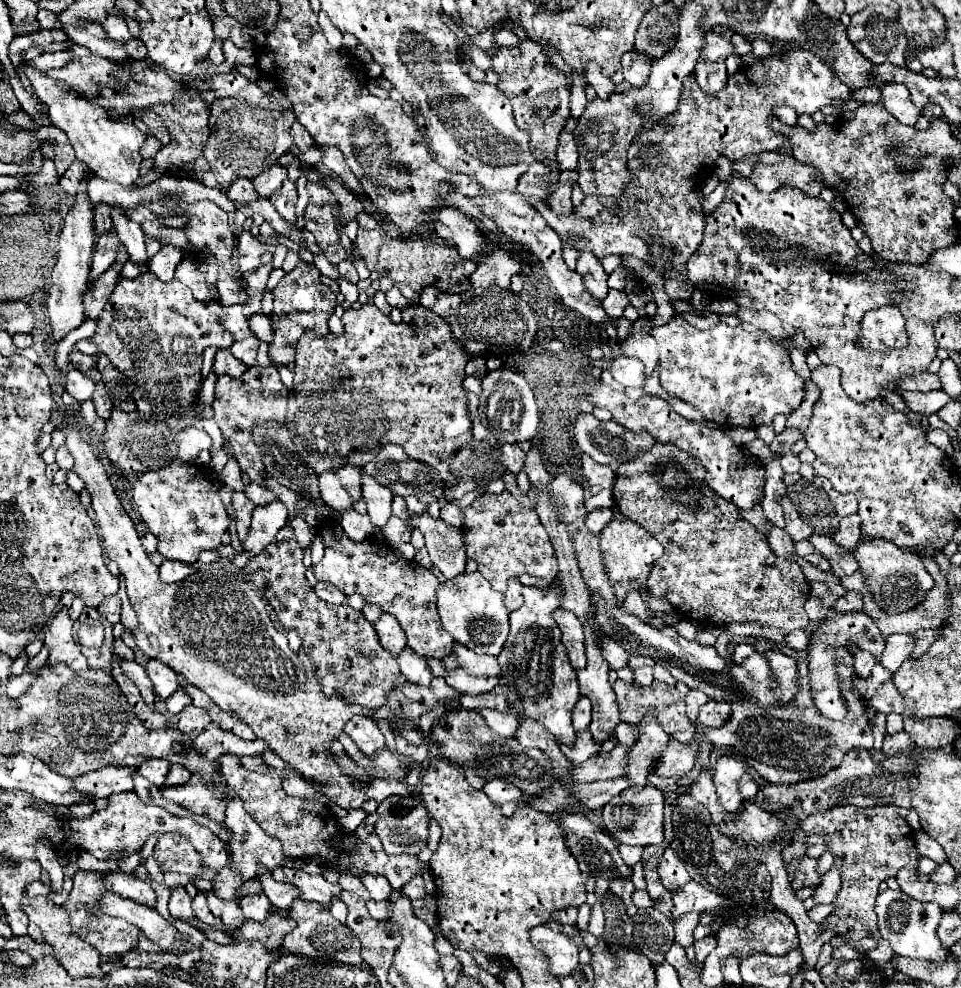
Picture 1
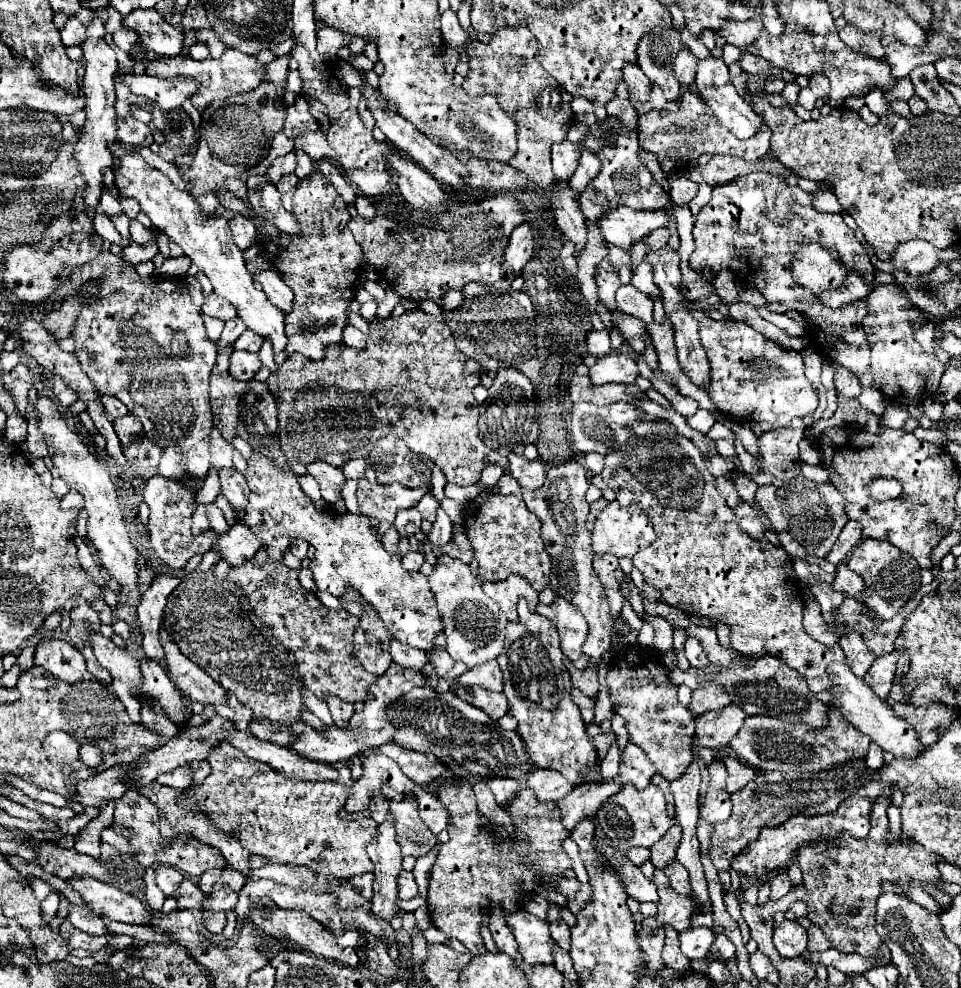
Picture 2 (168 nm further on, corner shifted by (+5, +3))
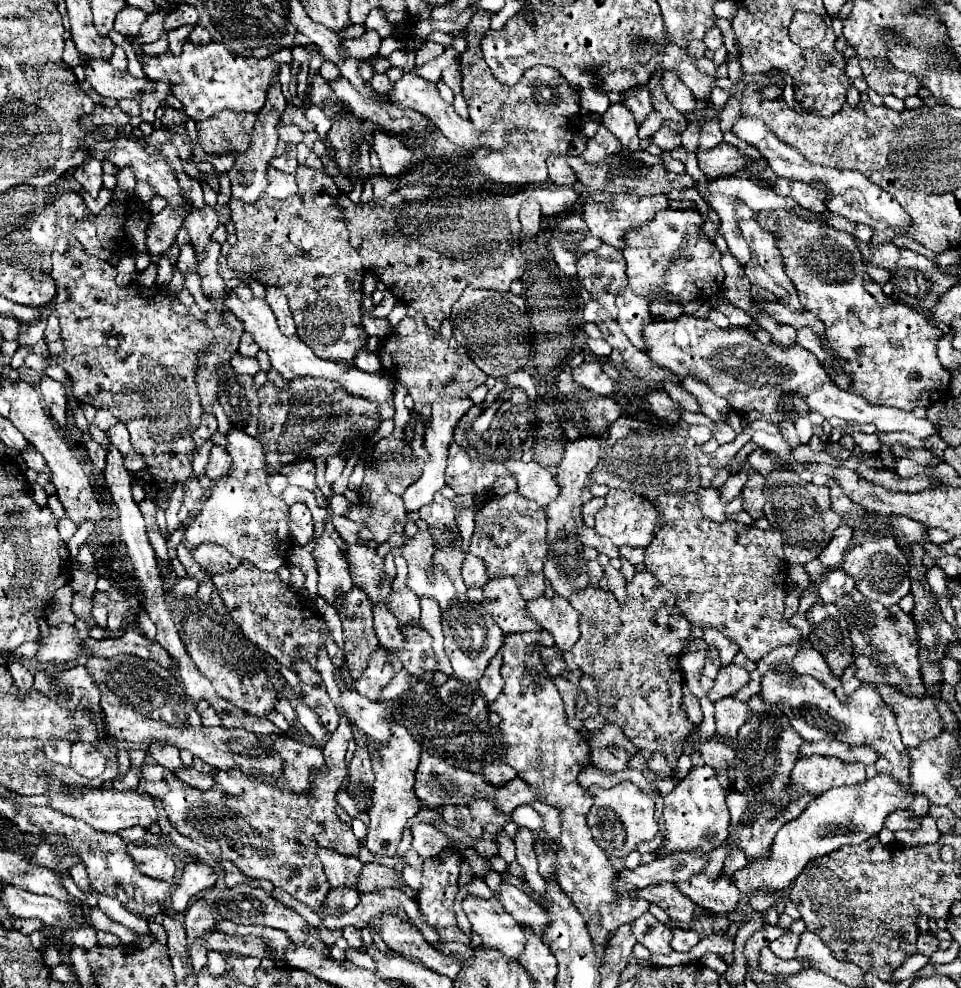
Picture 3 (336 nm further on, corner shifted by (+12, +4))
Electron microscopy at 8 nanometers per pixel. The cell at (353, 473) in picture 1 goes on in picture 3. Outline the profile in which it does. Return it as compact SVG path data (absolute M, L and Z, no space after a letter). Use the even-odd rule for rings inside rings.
M310 459L284 465L284 467L280 467L280 473L288 475L292 485L298 485L298 487L304 487L310 491L316 489L316 481L314 481L316 479L316 467L314 467L314 461L310 461Z

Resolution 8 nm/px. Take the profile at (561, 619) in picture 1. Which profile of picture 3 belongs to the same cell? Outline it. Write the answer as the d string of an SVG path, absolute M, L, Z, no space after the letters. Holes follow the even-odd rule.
M538 597L528 601L528 615L554 637L554 647L560 651L568 651L580 637L578 611L562 597Z

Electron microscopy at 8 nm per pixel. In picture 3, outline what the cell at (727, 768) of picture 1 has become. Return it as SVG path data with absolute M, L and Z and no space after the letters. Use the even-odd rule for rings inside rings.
M710 765L692 767L690 773L676 785L676 789L664 797L664 825L666 835L660 847L656 849L658 855L670 855L674 851L688 851L700 847L702 851L712 851L724 843L728 837L730 813L726 807L726 791L720 787L716 773Z

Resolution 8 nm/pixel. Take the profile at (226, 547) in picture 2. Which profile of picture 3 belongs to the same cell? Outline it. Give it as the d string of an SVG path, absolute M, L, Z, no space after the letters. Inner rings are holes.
M202 543L192 551L196 563L208 573L224 573L240 565L240 557L234 557L218 543Z

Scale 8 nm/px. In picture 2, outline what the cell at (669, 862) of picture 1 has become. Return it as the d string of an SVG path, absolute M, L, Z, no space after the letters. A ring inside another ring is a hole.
M671 862L667 868L665 868L665 874L669 876L669 882L671 882L671 888L683 896L691 896L691 884L689 884L689 872L685 870L683 864L679 862Z

